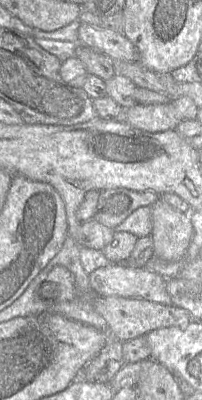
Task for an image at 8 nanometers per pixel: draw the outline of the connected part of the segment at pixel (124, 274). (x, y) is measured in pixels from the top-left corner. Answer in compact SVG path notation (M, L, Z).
M109 264L88 274L94 295L144 299L172 305L167 291L168 280L145 268Z

